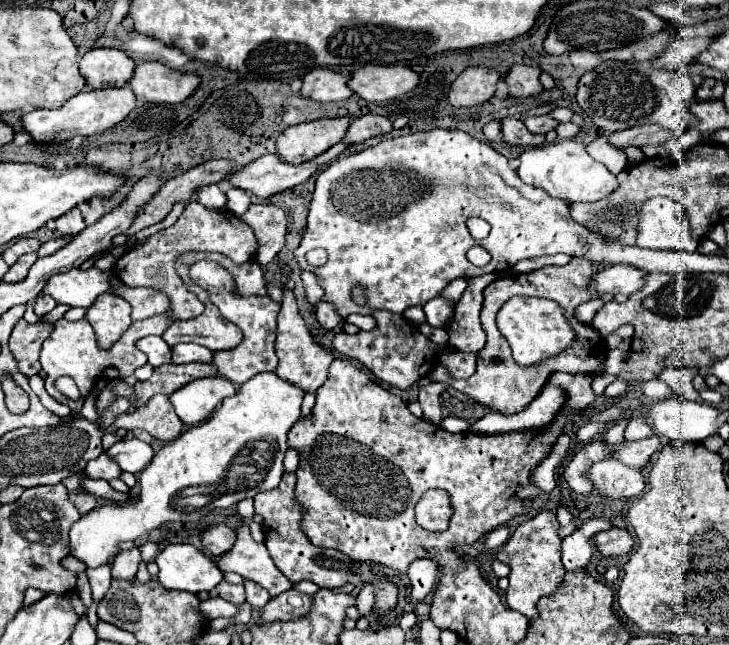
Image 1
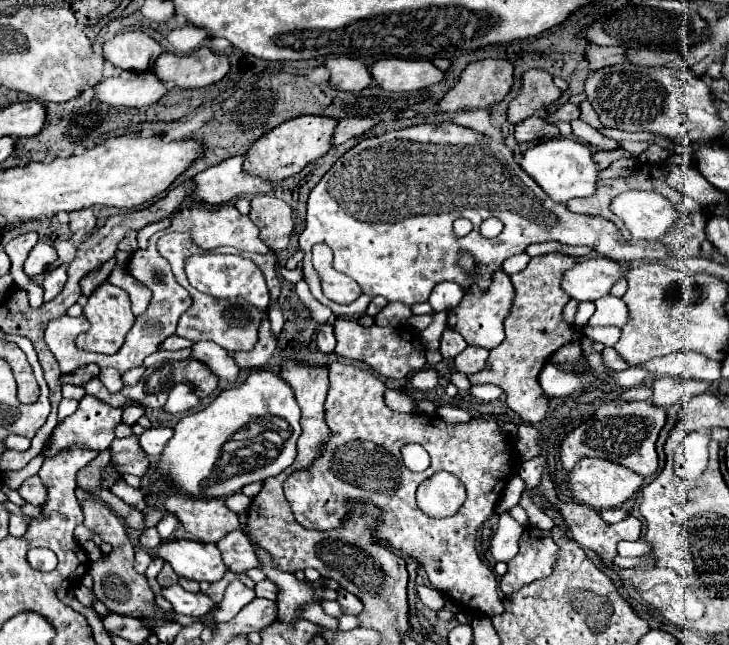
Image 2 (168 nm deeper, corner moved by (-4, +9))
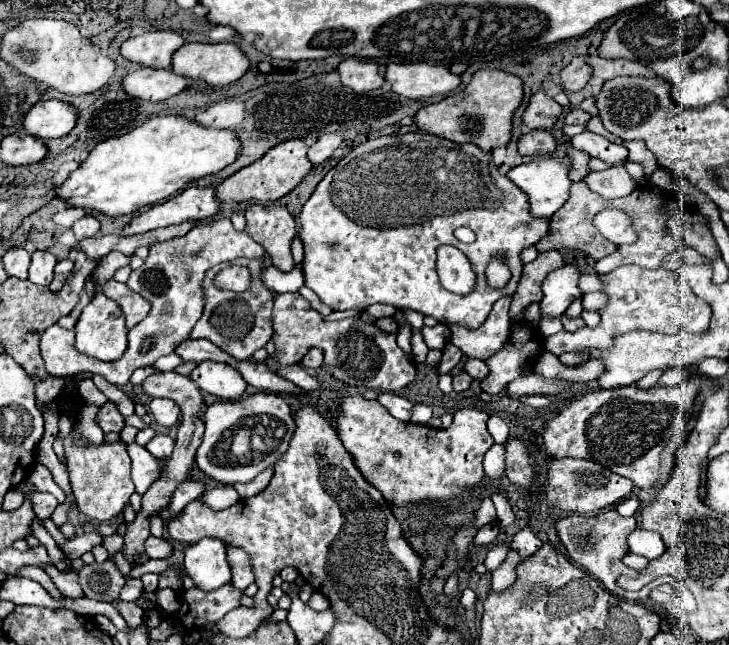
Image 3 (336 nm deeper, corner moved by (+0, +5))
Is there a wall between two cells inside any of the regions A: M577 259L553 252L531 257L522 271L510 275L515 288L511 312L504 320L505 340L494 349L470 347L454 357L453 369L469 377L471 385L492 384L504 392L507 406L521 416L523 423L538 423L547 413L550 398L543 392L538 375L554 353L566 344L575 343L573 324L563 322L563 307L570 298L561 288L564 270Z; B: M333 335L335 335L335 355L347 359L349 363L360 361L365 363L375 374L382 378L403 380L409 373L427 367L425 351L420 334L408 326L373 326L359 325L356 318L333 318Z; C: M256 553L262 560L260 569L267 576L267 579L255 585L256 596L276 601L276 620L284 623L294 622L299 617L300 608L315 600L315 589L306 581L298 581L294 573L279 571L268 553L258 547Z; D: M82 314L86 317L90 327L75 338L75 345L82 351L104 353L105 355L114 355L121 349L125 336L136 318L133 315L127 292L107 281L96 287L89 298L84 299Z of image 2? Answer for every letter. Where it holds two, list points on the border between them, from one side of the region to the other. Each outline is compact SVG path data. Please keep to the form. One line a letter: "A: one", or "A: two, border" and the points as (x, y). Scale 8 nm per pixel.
A: two, border (490, 350), (484, 366), (468, 376)
B: one
C: two, border (267, 579), (277, 586), (276, 601)
D: one

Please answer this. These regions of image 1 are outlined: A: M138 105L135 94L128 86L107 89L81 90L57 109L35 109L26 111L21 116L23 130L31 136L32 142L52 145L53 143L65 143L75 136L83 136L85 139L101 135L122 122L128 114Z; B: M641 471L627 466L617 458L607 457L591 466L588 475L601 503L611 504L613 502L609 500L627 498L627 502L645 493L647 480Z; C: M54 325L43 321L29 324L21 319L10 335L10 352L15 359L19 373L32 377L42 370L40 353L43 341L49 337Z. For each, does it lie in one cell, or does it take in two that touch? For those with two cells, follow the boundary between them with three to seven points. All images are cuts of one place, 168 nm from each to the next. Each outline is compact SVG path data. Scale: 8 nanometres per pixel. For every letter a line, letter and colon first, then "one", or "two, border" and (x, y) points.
A: one
B: one
C: one

